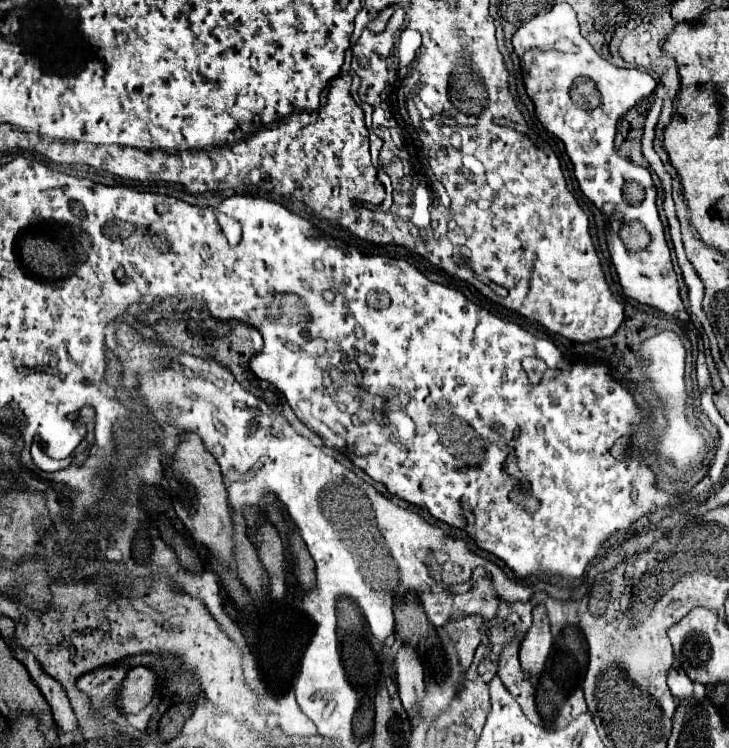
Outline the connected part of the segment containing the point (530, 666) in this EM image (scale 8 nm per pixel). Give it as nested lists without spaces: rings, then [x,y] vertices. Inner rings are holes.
[[[537,605],[533,609],[533,625],[529,627],[525,639],[521,641],[519,659],[523,669],[529,675],[537,675],[543,671],[543,665],[547,661],[547,655],[551,651],[551,629],[549,629],[549,617],[545,605]]]

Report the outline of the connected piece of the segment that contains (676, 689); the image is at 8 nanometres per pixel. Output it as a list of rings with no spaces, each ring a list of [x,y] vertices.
[[[671,669],[667,675],[667,685],[677,699],[687,699],[693,695],[693,681],[683,673],[683,669]]]

